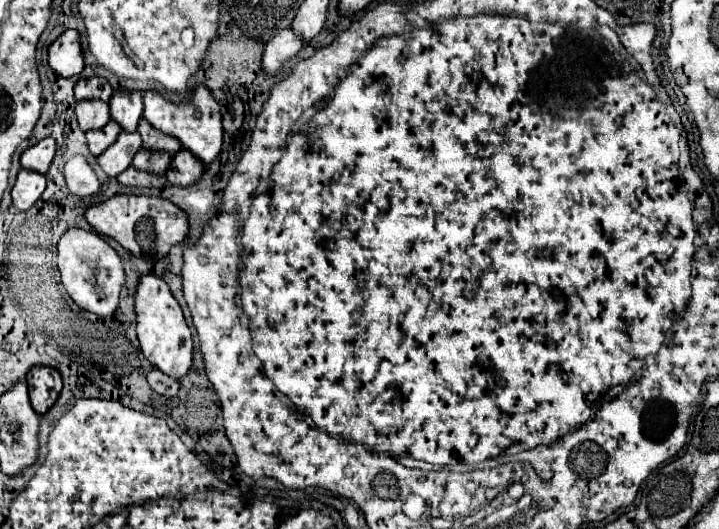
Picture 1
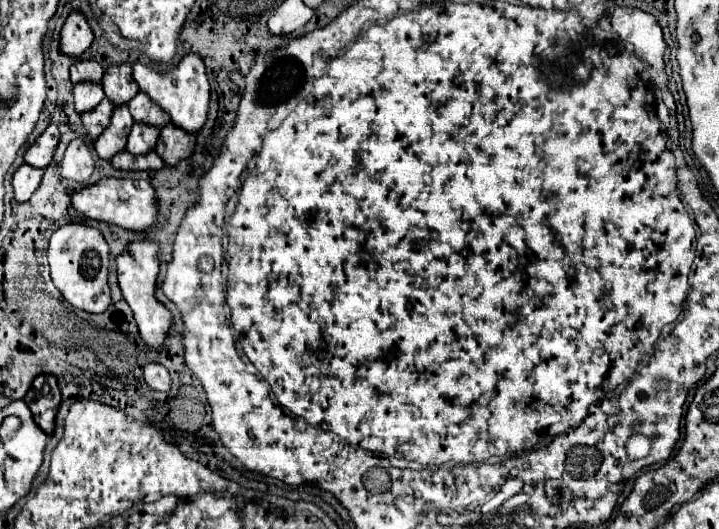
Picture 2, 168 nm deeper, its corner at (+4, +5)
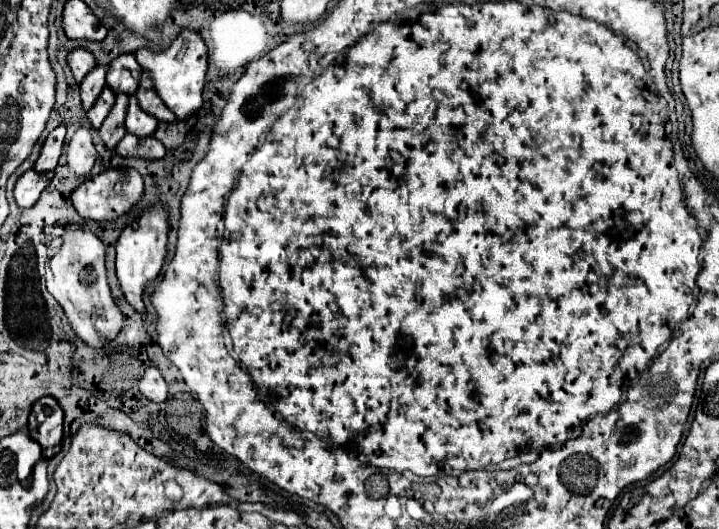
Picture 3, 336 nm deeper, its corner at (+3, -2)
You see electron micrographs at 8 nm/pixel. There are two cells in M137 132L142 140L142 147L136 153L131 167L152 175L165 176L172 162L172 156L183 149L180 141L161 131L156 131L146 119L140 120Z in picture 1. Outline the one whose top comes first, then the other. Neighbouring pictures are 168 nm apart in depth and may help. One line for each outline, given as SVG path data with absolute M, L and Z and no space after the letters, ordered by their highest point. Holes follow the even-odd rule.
M146 119L140 120L137 132L142 140L141 148L148 150L148 152L168 153L170 156L174 156L183 149L178 139L156 131Z
M140 148L131 163L131 167L152 175L165 176L170 162L172 162L172 156L168 153L148 152L148 150Z

